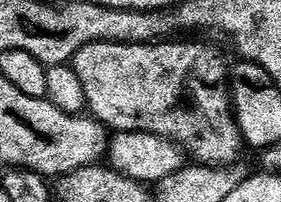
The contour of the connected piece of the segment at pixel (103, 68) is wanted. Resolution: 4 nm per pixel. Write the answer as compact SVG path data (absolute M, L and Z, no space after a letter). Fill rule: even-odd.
M153 42L151 44L91 44L82 46L78 54L70 61L70 66L82 81L82 90L86 90L87 111L105 129L117 132L149 132L158 134L167 140L173 140L176 147L183 150L195 163L206 164L209 168L226 168L237 163L242 149L240 127L236 124L236 113L230 95L230 64L224 61L224 56L216 48L208 44L170 44L174 42Z

